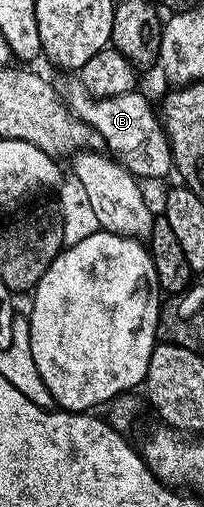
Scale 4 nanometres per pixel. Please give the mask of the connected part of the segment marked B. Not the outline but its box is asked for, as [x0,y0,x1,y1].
[55,73,173,180]

